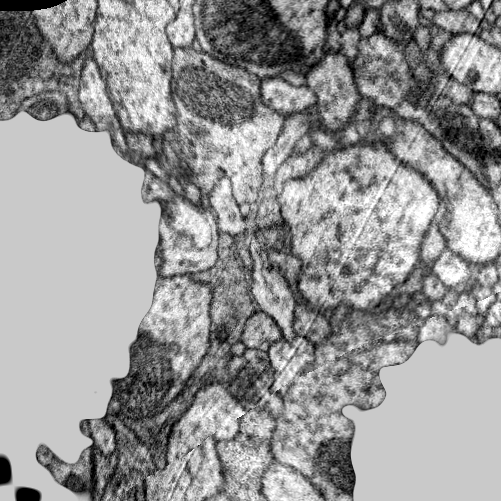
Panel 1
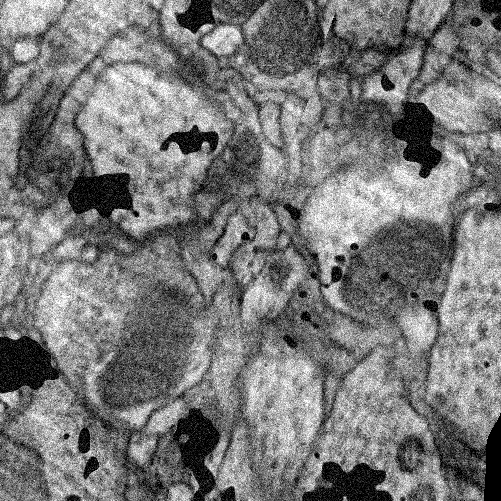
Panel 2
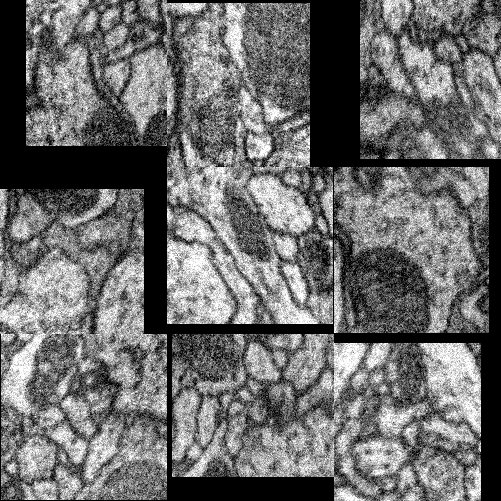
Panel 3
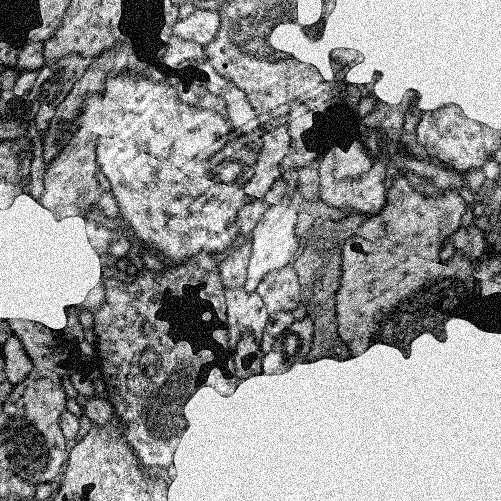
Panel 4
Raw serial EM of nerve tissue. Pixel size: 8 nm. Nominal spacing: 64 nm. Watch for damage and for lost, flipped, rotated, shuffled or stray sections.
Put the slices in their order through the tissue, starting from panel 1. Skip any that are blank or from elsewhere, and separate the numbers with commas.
1, 4, 2, 3

